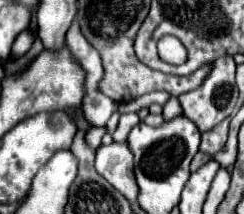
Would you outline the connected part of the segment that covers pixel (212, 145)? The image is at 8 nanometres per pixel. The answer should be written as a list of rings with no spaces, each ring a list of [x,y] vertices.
[[[218,123],[214,129],[202,133],[202,143],[200,143],[200,151],[206,153],[206,155],[216,155],[224,143],[226,143],[226,135],[228,135],[228,123]]]

